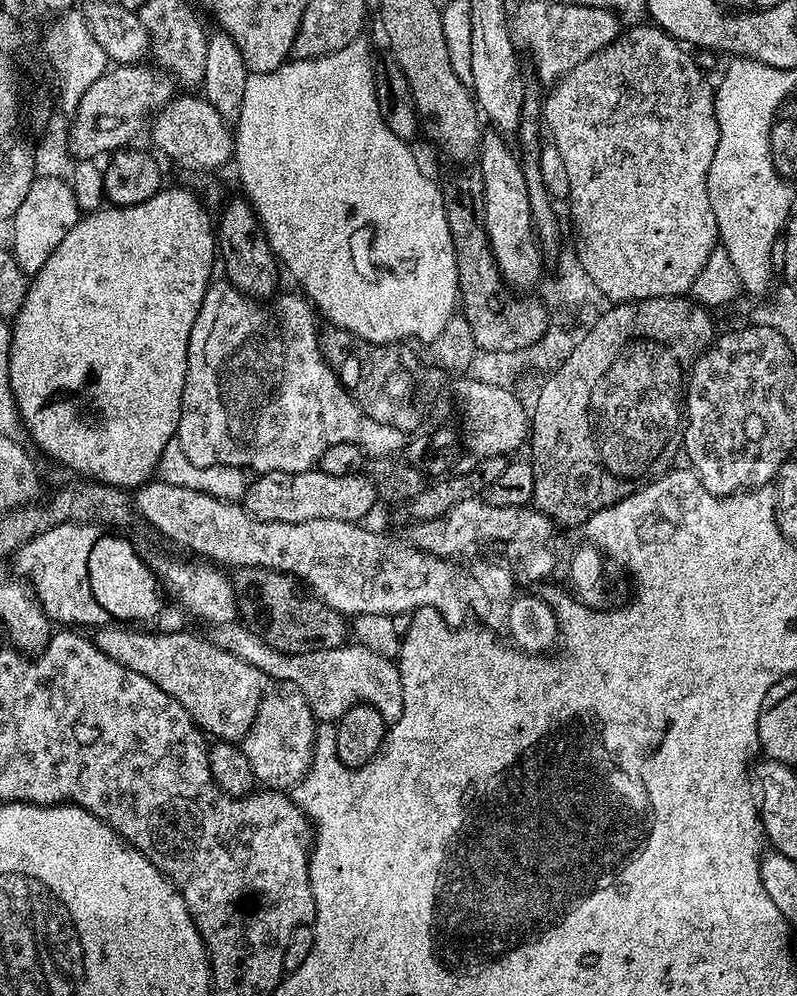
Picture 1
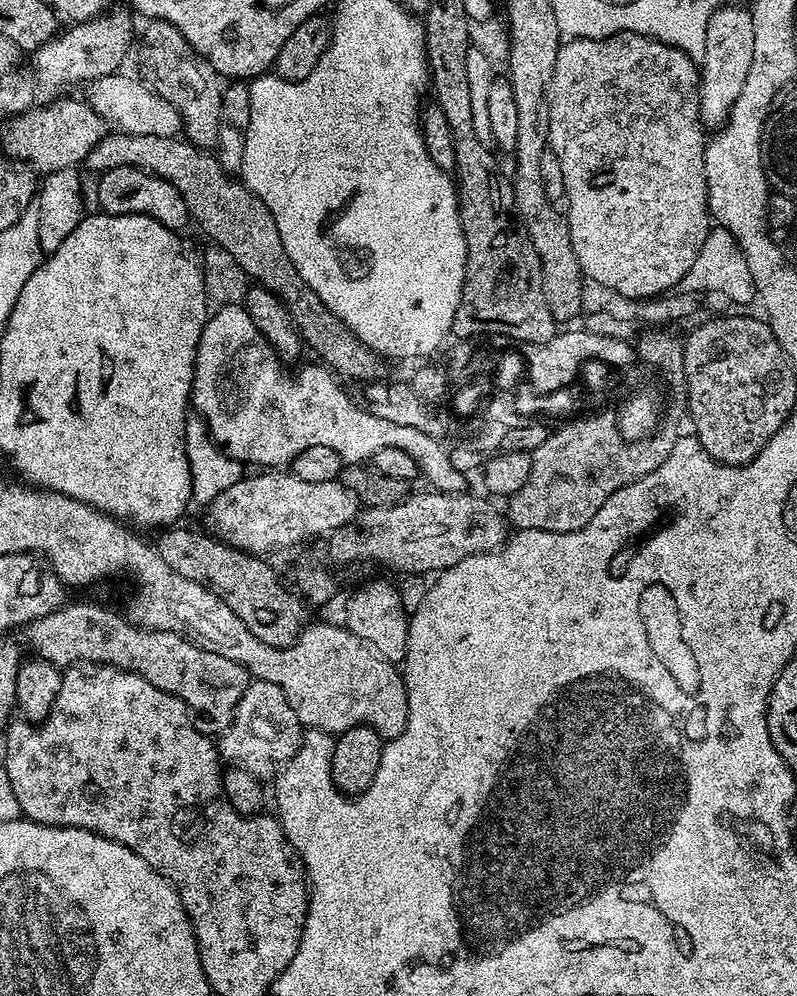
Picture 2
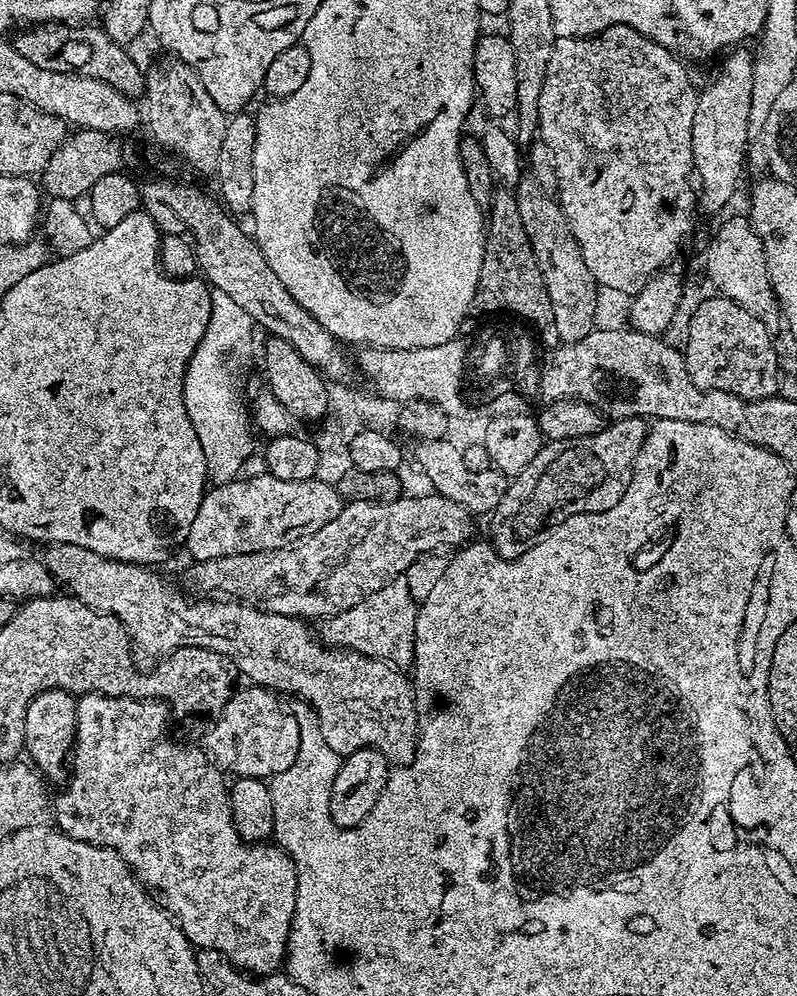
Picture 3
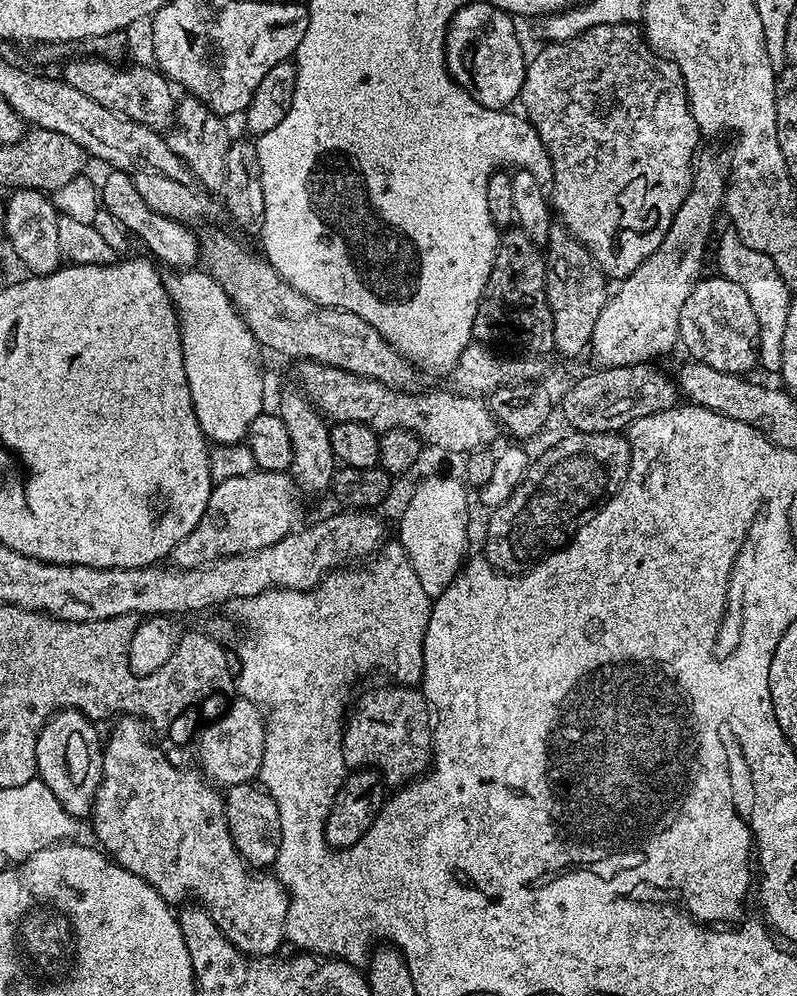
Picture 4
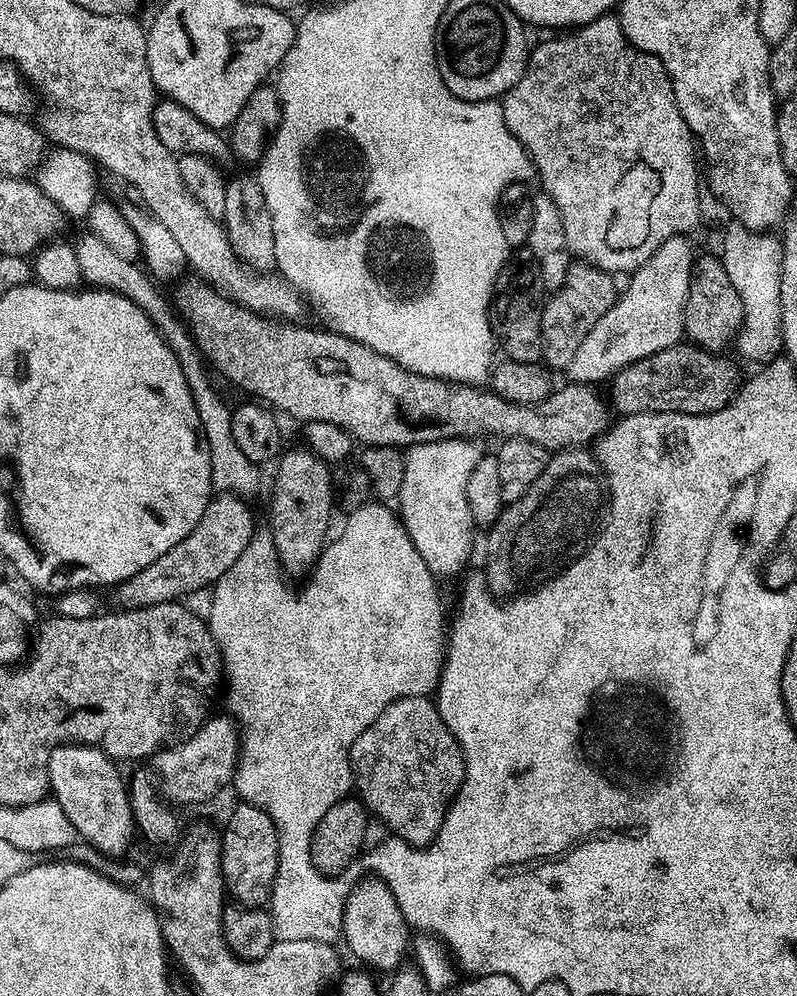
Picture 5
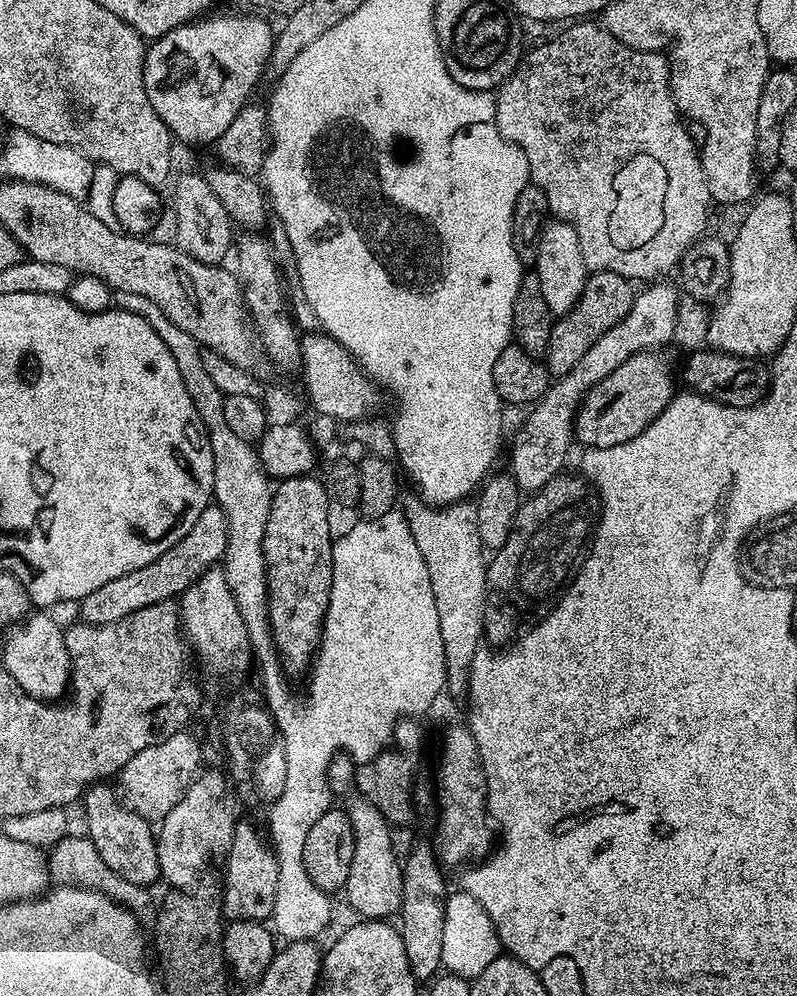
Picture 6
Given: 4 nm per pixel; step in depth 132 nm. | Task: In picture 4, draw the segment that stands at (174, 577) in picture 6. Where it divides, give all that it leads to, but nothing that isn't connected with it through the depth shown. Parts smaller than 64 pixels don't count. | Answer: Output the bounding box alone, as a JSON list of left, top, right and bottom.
[171,470,302,568]

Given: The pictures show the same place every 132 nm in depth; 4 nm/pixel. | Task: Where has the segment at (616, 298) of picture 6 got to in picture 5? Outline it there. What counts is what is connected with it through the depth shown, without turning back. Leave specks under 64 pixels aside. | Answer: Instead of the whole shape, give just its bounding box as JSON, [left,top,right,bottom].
[542,262,618,369]

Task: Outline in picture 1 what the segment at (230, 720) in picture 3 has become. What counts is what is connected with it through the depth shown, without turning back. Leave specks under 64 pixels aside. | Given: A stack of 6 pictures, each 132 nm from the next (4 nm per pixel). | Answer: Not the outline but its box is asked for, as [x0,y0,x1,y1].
[242,683,318,790]

